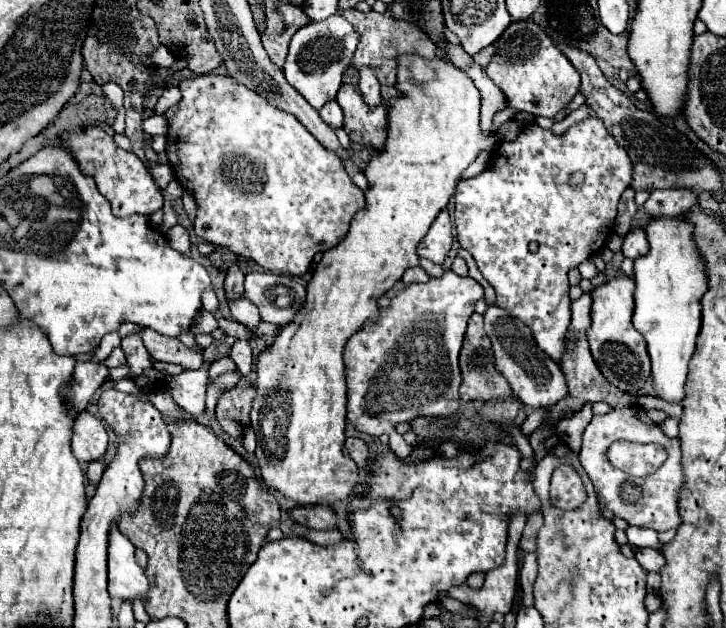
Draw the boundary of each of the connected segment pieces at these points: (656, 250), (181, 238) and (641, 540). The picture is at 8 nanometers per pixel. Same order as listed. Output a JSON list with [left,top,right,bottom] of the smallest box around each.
[[632,215,708,403],[168,225,190,255],[626,527,660,549]]

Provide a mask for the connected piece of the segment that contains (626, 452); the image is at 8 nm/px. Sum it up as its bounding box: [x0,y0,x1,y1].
[608,441,666,477]

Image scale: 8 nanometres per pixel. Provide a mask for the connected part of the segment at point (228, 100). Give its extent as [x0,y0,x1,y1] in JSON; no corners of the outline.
[166,75,364,277]

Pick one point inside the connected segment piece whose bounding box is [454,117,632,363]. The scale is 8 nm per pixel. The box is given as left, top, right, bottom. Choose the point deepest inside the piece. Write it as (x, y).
(526, 227)

